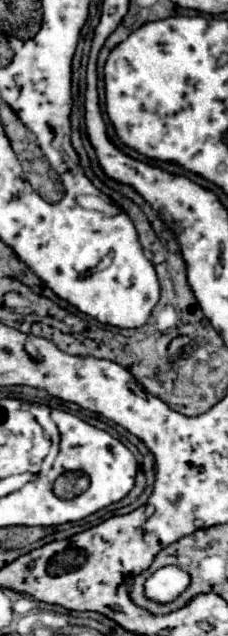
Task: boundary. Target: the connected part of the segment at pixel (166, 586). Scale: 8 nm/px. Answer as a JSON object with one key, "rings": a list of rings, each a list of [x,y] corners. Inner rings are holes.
{"rings":[[[165,566],[145,580],[145,598],[157,604],[169,604],[177,600],[187,590],[189,584],[191,584],[189,572],[177,566]]]}

